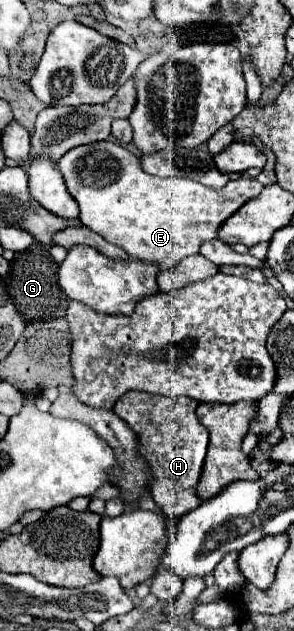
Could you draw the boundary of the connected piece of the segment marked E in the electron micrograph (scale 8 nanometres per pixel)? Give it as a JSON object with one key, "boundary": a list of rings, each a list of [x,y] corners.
{"boundary":[[[98,141],[90,145],[80,145],[68,151],[58,161],[58,169],[64,175],[70,195],[80,205],[80,221],[84,227],[94,229],[106,241],[126,249],[128,255],[138,257],[142,261],[158,263],[162,269],[172,269],[174,263],[178,263],[180,259],[198,253],[204,241],[216,237],[218,227],[226,221],[226,217],[236,213],[246,201],[250,201],[262,191],[262,183],[250,177],[228,181],[228,185],[222,189],[212,189],[184,177],[148,175],[138,167],[138,159],[116,141]]]}

